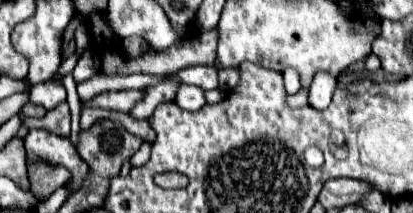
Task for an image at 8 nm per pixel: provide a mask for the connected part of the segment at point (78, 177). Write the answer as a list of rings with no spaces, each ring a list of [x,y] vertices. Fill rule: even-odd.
[[[30,129],[26,135],[26,153],[28,161],[44,159],[66,165],[66,169],[72,173],[70,183],[74,185],[74,191],[82,187],[82,181],[86,179],[86,163],[80,159],[70,139],[54,135],[46,129]]]

